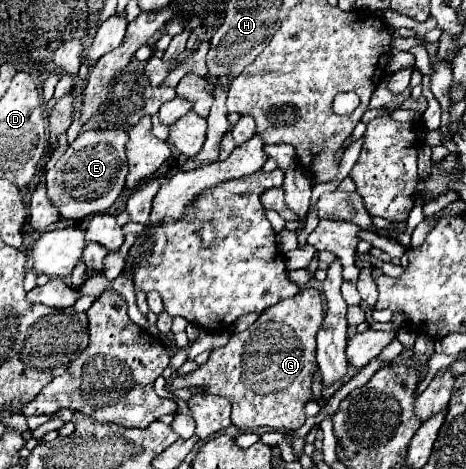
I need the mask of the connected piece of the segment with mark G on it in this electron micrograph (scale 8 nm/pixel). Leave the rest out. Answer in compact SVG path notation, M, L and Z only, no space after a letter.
M304 287L294 297L282 299L268 307L260 317L242 333L234 333L228 345L210 353L210 359L192 373L172 377L172 389L186 389L192 393L210 393L226 397L232 403L232 423L238 429L272 427L280 431L294 431L304 425L304 403L312 395L312 375L316 373L316 333L324 319L322 295L314 287Z

